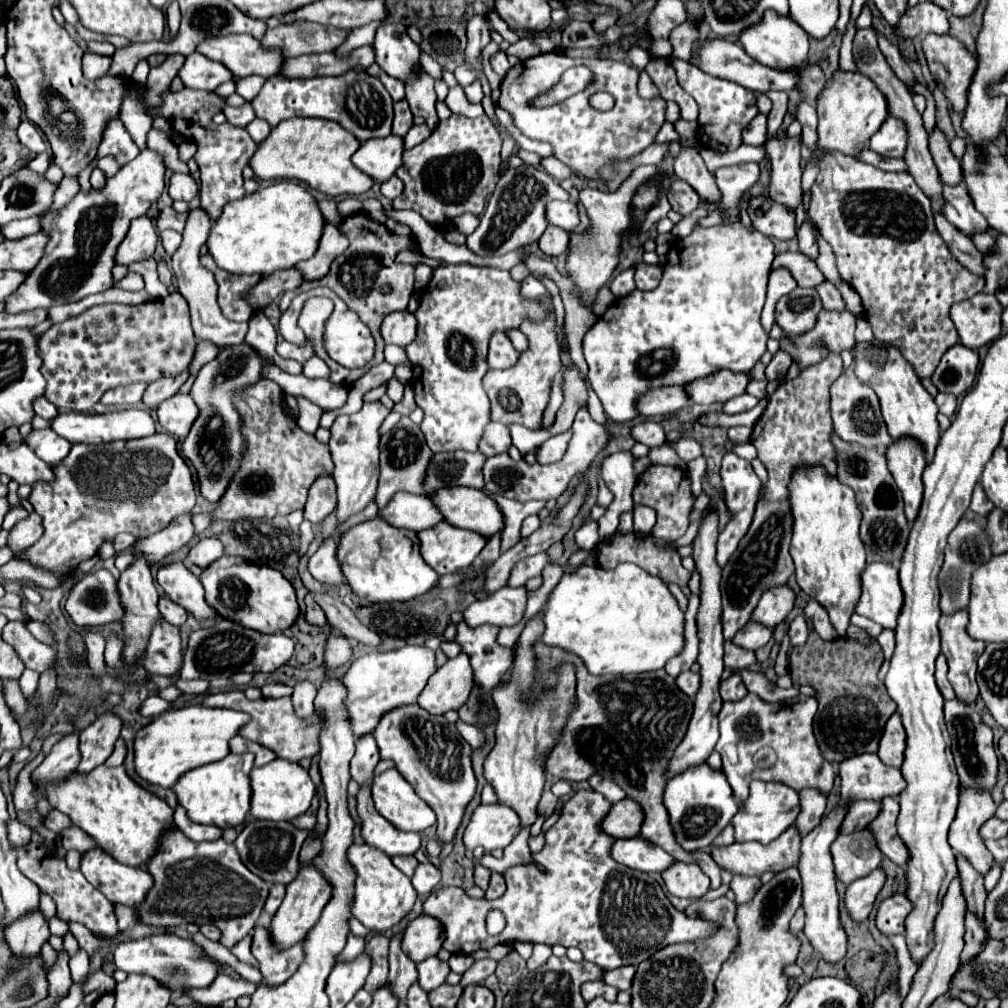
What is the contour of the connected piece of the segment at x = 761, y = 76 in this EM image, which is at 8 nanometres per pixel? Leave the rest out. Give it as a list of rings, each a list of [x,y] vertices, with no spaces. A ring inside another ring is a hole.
[[[718,38],[718,40],[700,40],[698,46],[694,48],[692,52],[692,66],[704,70],[706,74],[710,76],[716,76],[716,78],[724,78],[724,80],[730,80],[730,82],[736,82],[752,92],[768,92],[768,90],[784,90],[784,92],[790,92],[794,90],[798,78],[794,72],[786,72],[786,70],[774,70],[774,68],[768,68],[756,60],[752,60],[744,48],[740,48],[736,42],[730,42],[730,40],[724,40],[724,38]]]

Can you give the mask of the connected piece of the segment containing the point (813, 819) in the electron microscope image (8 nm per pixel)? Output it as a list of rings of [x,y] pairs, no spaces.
[[[802,790],[800,792],[800,802],[802,802],[802,812],[796,820],[796,830],[800,832],[800,836],[806,836],[812,828],[816,828],[824,816],[826,810],[826,798],[818,792],[818,790]]]

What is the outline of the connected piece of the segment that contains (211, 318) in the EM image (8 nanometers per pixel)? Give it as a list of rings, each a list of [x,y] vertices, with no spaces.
[[[194,208],[188,212],[188,220],[186,220],[186,228],[182,232],[182,244],[180,248],[174,252],[172,256],[172,270],[174,270],[174,278],[176,278],[176,286],[178,292],[188,300],[190,304],[190,314],[192,314],[192,328],[198,340],[208,340],[214,346],[222,348],[222,346],[230,346],[230,344],[242,344],[248,324],[246,322],[232,322],[228,318],[224,318],[224,314],[220,312],[218,300],[216,300],[216,280],[212,276],[210,270],[206,270],[200,264],[200,248],[204,246],[206,238],[208,238],[208,228],[212,228],[212,220],[210,216],[204,212],[204,208]]]

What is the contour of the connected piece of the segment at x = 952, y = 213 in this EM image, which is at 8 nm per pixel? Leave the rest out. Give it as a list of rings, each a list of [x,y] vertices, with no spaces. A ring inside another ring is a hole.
[[[942,182],[942,196],[942,214],[950,224],[960,228],[966,236],[972,236],[974,232],[986,232],[986,218],[974,208],[964,186],[948,186]]]

